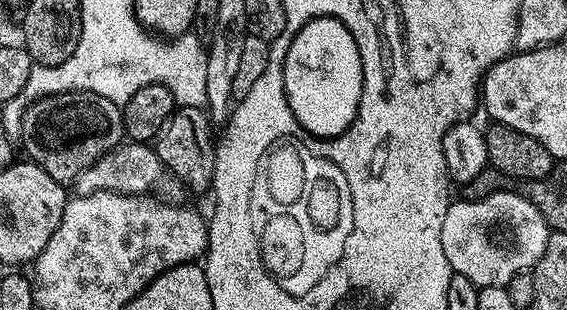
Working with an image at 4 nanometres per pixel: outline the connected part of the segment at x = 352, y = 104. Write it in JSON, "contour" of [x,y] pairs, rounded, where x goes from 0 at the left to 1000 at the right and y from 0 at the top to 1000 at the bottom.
{"contour":[[[559,52],[529,81],[503,177],[499,265],[517,381],[543,435],[603,439],[630,377],[640,303],[640,200],[619,97],[589,52]]]}

